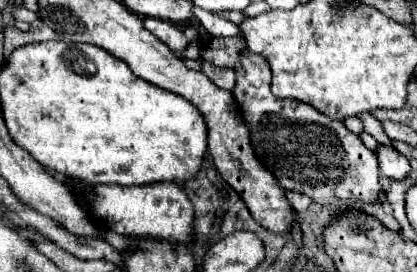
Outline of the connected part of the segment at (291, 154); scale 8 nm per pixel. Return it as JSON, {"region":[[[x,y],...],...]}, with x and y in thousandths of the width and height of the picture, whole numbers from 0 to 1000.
{"region":[[[578,132],[520,140],[511,147],[511,184],[492,184],[482,221],[516,228],[530,191],[530,243],[564,257],[568,316],[559,353],[592,434],[616,574],[659,640],[669,684],[736,713],[770,757],[789,757],[799,728],[909,750],[918,684],[909,669],[904,566],[890,559],[856,493],[837,485],[823,449],[794,441],[736,382],[659,360],[645,324],[650,250],[640,250],[640,221],[583,184]]]}

